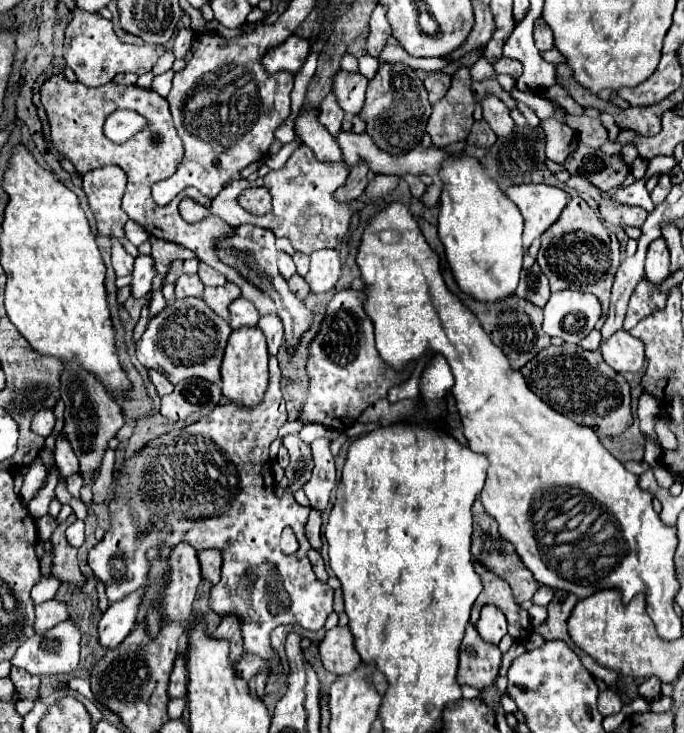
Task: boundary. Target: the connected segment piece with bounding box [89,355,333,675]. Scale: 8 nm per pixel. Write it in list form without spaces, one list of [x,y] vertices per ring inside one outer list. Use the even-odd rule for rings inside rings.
[[[275,355],[269,359],[269,373],[269,391],[265,393],[263,403],[257,407],[243,409],[233,403],[215,407],[209,415],[201,417],[193,425],[155,437],[129,461],[123,461],[119,479],[115,481],[115,497],[109,501],[111,529],[89,551],[89,567],[93,569],[95,577],[105,583],[109,601],[117,601],[129,595],[129,591],[135,591],[135,587],[147,583],[151,565],[145,555],[149,549],[159,545],[173,549],[179,541],[189,543],[197,551],[219,549],[223,555],[221,583],[211,589],[209,607],[221,617],[239,617],[245,651],[265,659],[269,663],[271,675],[281,675],[283,663],[271,647],[269,633],[275,627],[287,623],[299,623],[309,631],[319,631],[325,625],[327,615],[333,611],[333,589],[315,577],[311,563],[307,561],[307,551],[311,545],[305,537],[305,523],[311,509],[299,505],[291,492],[284,492],[281,499],[277,499],[273,493],[275,479],[271,471],[269,445],[277,439],[279,427],[287,421],[281,393],[281,369]],[[285,525],[295,531],[299,541],[299,549],[293,555],[279,553],[279,537]]]

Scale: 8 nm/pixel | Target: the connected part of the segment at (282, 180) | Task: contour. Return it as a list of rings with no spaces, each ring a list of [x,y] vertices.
[[[299,145],[279,171],[269,171],[263,179],[257,181],[259,185],[267,187],[271,193],[271,199],[273,199],[271,213],[251,215],[247,211],[241,211],[241,205],[237,203],[239,193],[243,193],[245,189],[251,187],[251,183],[245,179],[231,181],[221,191],[221,195],[217,195],[213,199],[211,213],[221,217],[223,221],[227,221],[233,227],[239,227],[245,223],[269,227],[277,237],[287,237],[297,251],[307,253],[307,255],[311,255],[317,249],[325,249],[325,247],[335,249],[349,229],[351,215],[364,207],[364,202],[359,199],[349,204],[333,203],[333,191],[345,184],[348,173],[345,163],[321,163],[319,159],[315,159],[315,155],[309,147]]]

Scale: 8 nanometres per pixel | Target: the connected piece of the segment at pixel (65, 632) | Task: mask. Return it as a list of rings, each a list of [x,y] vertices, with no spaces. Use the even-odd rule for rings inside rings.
[[[63,621],[57,627],[49,629],[45,635],[33,635],[27,639],[11,657],[11,665],[17,669],[25,669],[33,675],[47,675],[47,673],[73,673],[79,663],[79,629],[73,621]]]

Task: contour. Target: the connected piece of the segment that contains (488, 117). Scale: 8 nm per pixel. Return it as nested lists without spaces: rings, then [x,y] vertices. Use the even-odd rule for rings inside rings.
[[[485,95],[479,99],[479,103],[483,107],[483,119],[497,135],[509,135],[509,131],[513,131],[515,123],[509,117],[509,107],[501,99],[495,95]]]

